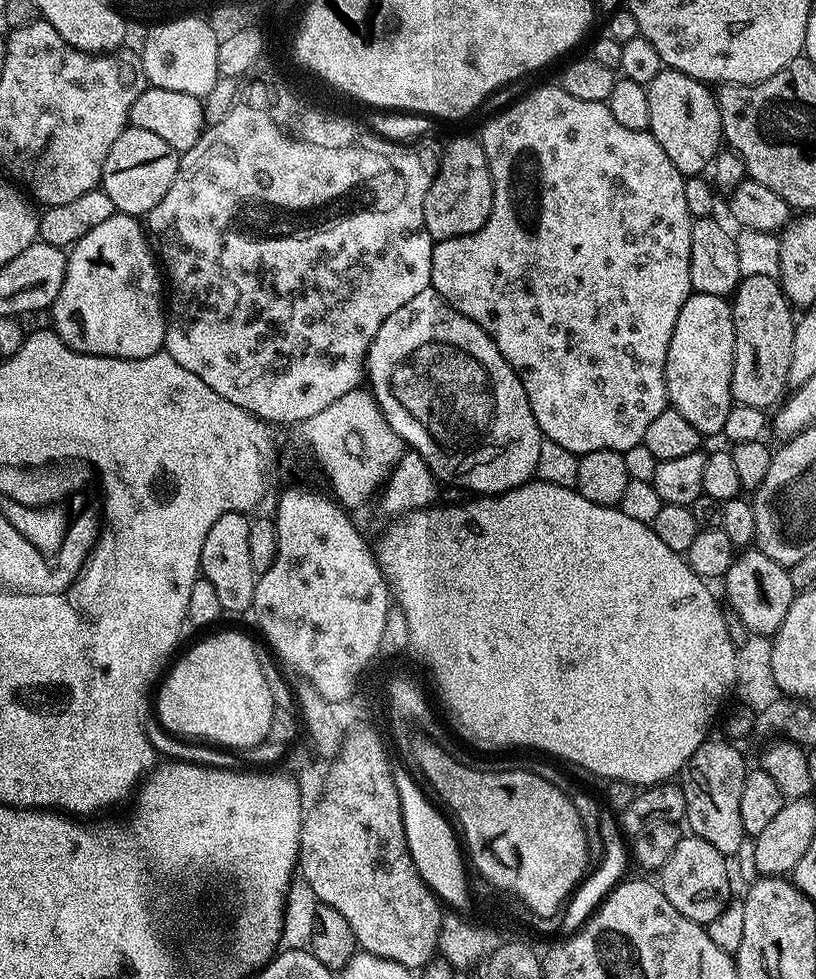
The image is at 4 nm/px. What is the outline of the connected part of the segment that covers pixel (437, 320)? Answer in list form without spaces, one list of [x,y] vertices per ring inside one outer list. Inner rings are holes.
[[[435,288],[422,290],[422,294],[410,298],[410,302],[406,302],[406,306],[394,310],[394,314],[390,314],[390,318],[386,318],[386,322],[382,322],[382,326],[378,326],[378,334],[374,334],[374,342],[370,342],[368,351],[366,384],[372,397],[378,402],[386,422],[390,422],[390,426],[394,426],[396,433],[404,439],[405,445],[420,454],[436,479],[445,485],[466,488],[472,494],[495,494],[509,492],[511,488],[518,488],[521,484],[529,483],[535,477],[542,437],[538,422],[534,418],[534,410],[526,398],[526,390],[522,386],[518,374],[510,366],[510,362],[506,362],[506,358],[502,358],[502,354],[498,350],[498,346],[494,346],[490,334],[486,334],[486,330],[482,330],[482,326],[470,322],[470,318],[466,318],[466,314],[458,314],[458,310],[454,310],[452,304],[443,300]]]

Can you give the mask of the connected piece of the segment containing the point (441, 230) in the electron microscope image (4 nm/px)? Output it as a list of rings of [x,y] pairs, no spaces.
[[[460,136],[443,149],[440,168],[432,179],[430,190],[424,199],[426,230],[433,241],[449,240],[477,232],[488,221],[492,209],[492,175],[488,159],[479,139]]]

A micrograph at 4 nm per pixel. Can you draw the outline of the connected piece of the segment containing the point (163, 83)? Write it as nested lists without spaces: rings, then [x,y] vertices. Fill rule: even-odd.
[[[184,14],[152,27],[140,49],[145,81],[154,88],[179,93],[208,96],[220,75],[217,70],[219,33],[209,19],[198,14]]]

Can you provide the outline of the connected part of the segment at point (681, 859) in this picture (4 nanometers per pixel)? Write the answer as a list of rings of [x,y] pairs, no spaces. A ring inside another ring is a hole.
[[[691,834],[681,835],[678,846],[674,846],[674,854],[666,858],[658,873],[658,886],[662,894],[686,918],[690,918],[695,924],[707,925],[722,914],[722,910],[730,902],[730,894],[734,889],[727,880],[727,862],[725,856],[710,842],[706,842],[701,836]]]

